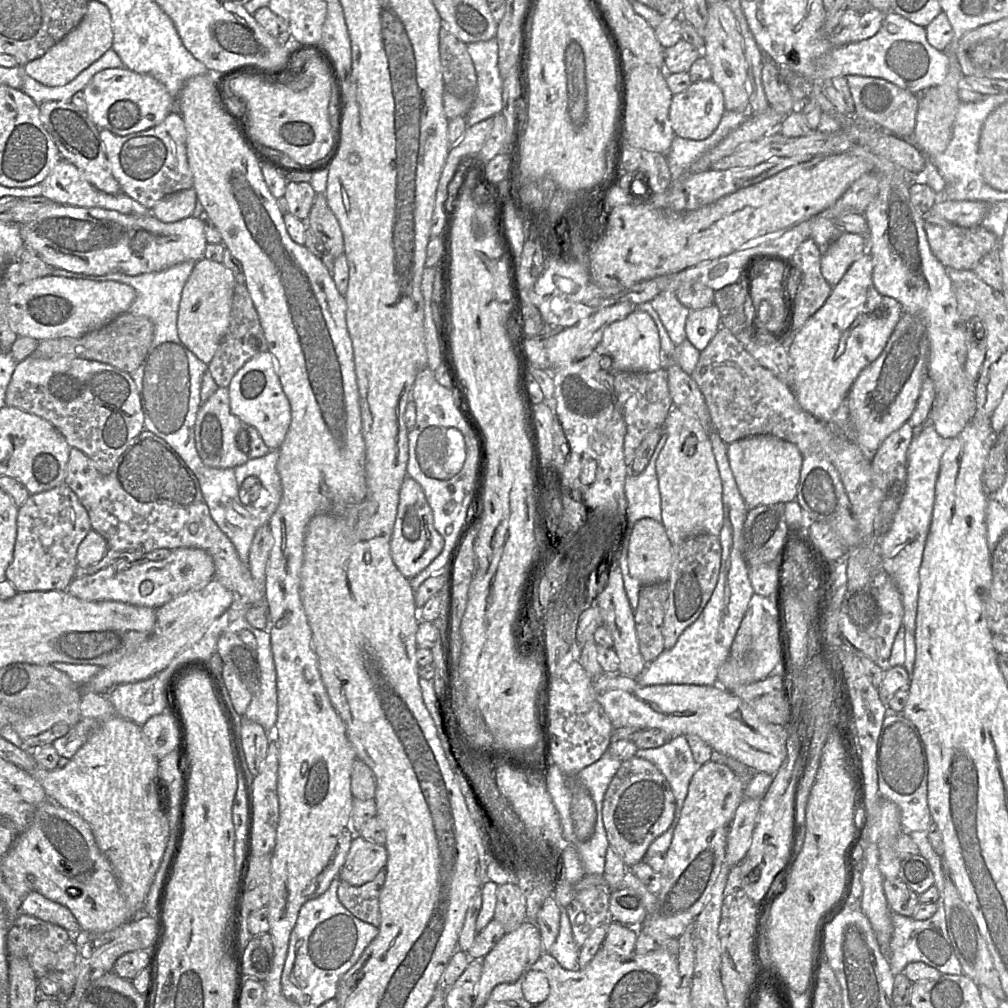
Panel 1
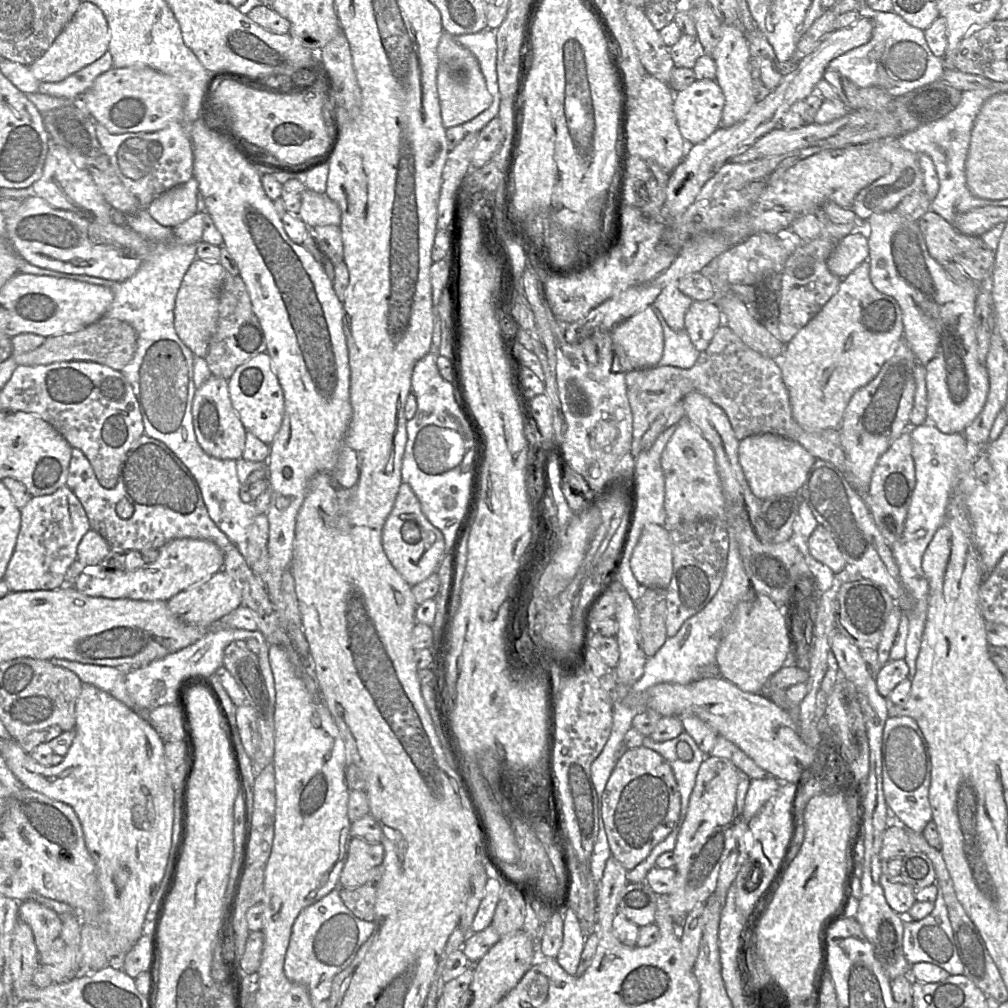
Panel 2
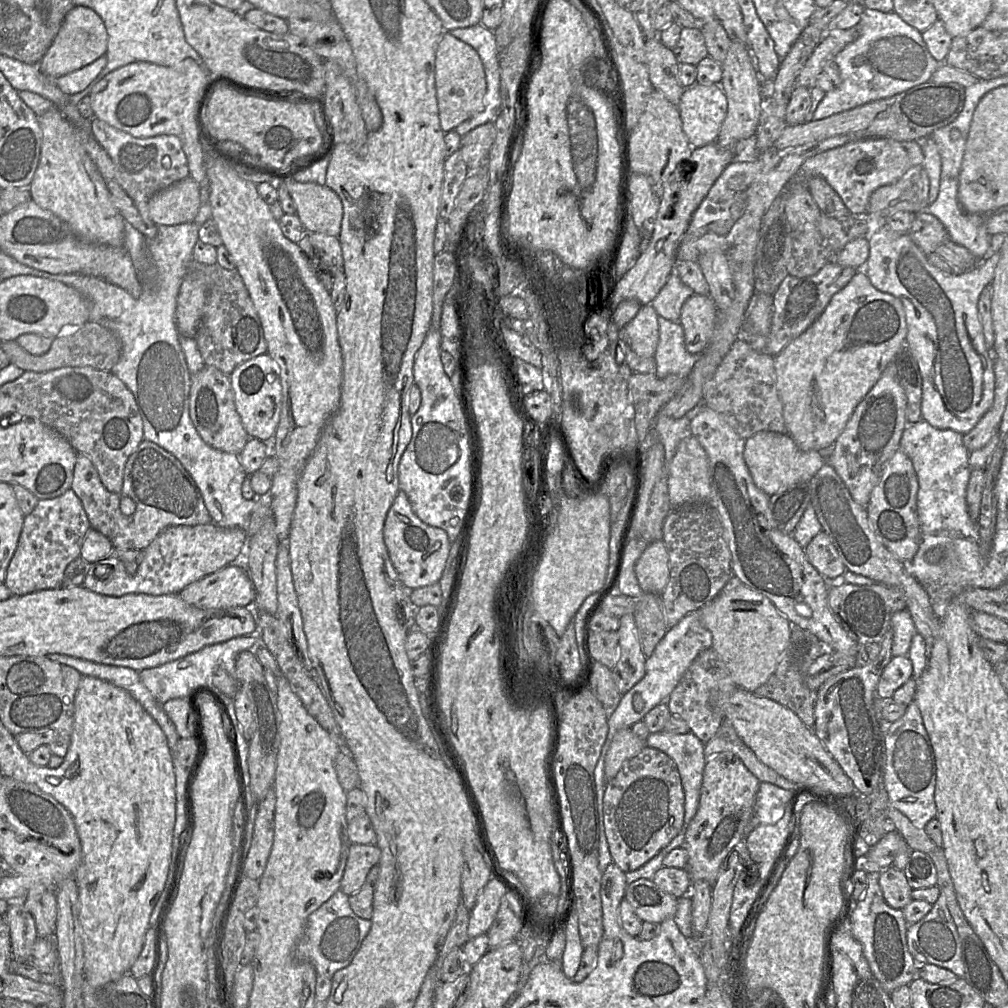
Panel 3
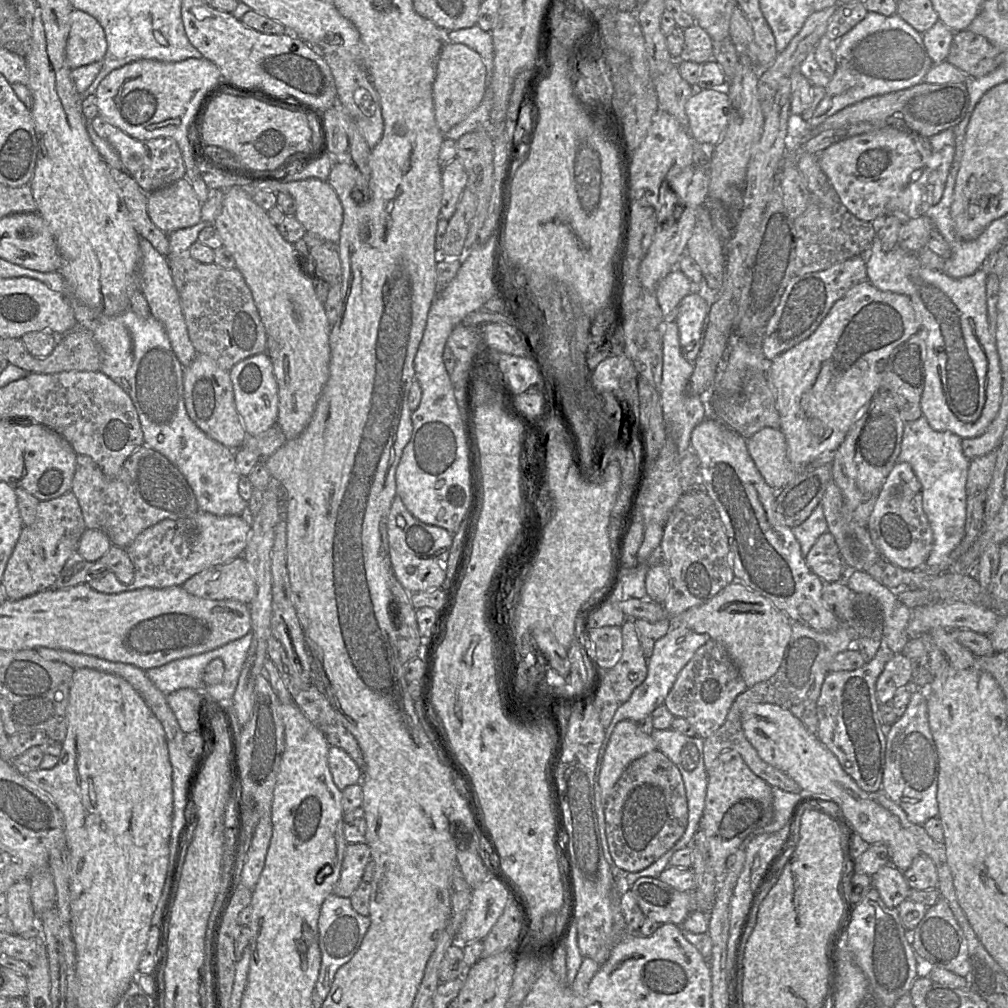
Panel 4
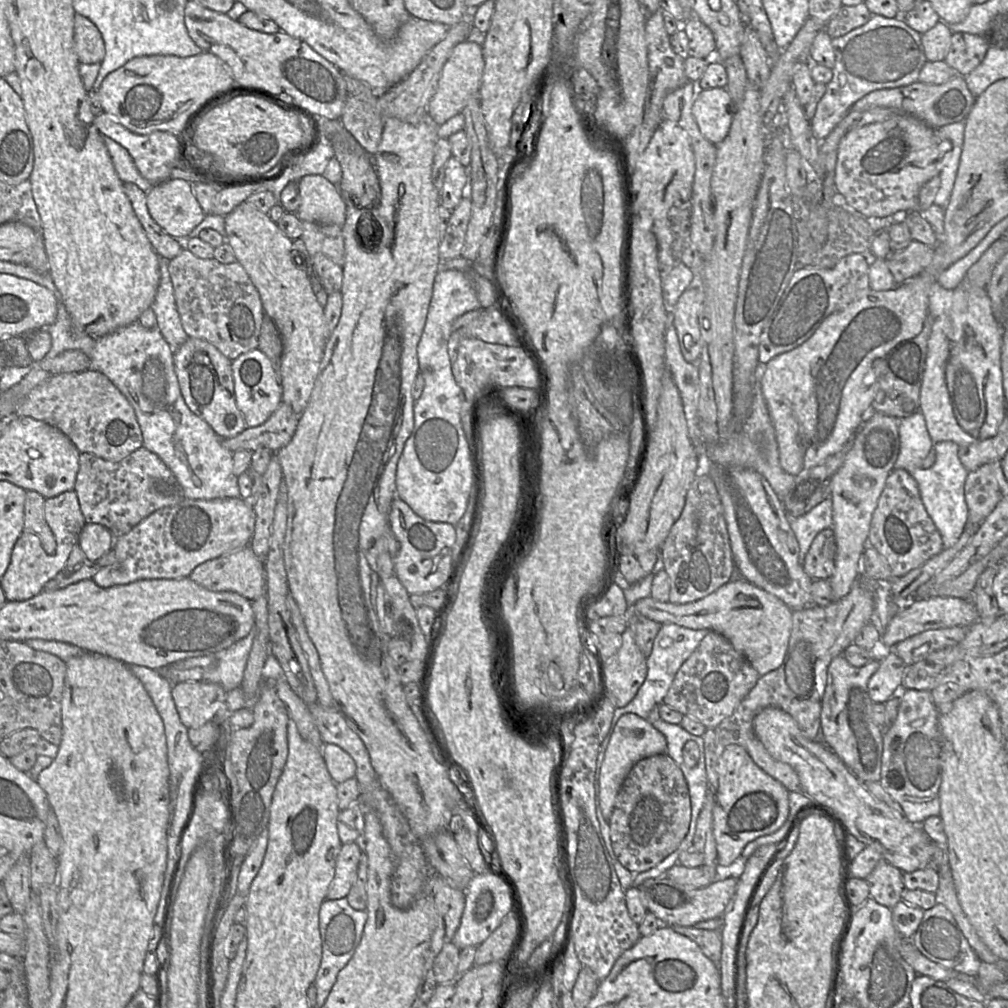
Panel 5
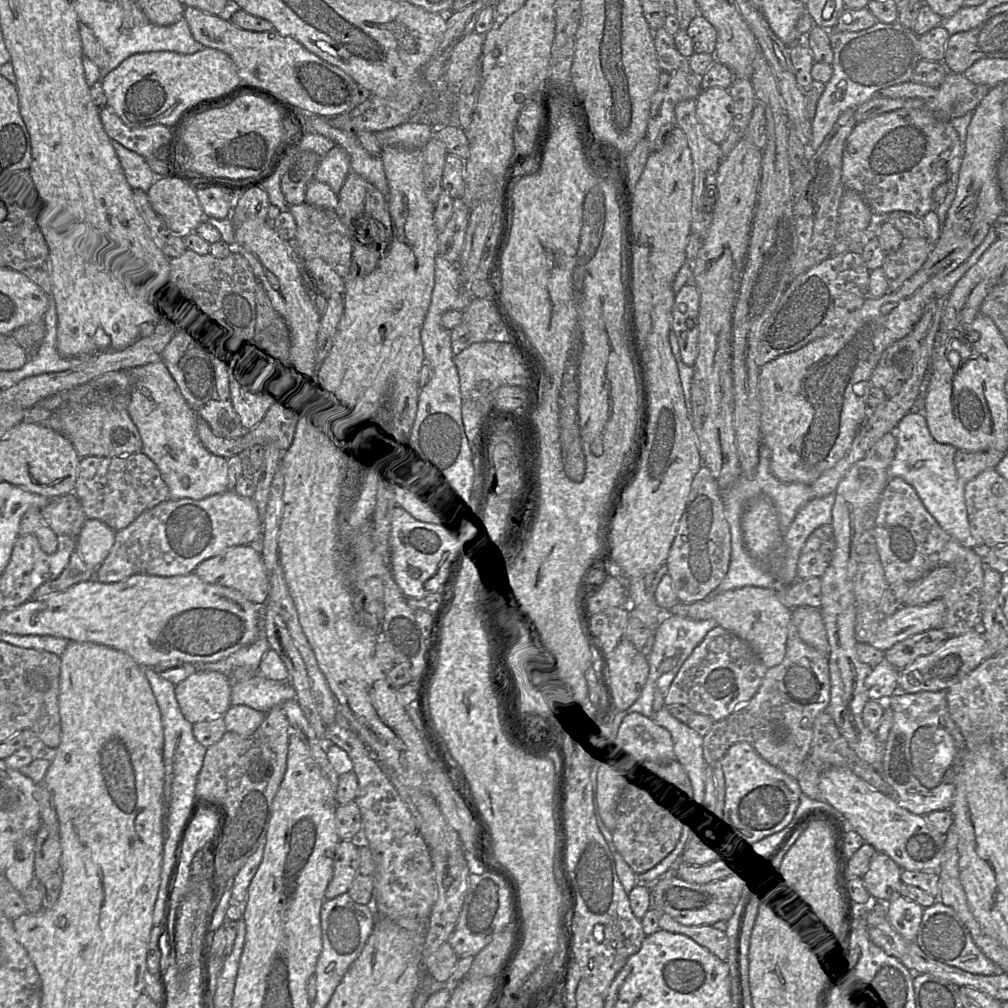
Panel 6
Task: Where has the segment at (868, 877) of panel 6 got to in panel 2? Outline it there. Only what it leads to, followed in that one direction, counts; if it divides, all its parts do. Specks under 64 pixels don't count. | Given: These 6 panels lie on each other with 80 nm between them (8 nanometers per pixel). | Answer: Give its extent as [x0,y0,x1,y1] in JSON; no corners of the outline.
[880,872,917,917]

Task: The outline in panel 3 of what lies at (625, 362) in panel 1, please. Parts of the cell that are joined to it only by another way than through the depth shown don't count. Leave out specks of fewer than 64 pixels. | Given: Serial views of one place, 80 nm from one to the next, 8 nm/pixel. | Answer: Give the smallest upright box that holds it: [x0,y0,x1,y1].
[620,304,659,357]

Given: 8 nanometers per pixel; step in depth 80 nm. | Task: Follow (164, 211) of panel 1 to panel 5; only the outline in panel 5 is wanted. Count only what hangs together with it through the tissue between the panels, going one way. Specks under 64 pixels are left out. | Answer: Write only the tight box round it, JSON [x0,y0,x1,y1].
[147,179,205,241]

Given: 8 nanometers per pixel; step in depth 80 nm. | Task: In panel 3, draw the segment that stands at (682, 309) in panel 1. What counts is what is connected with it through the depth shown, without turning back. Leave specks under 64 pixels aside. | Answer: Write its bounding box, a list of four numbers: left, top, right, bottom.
[651,271,693,322]

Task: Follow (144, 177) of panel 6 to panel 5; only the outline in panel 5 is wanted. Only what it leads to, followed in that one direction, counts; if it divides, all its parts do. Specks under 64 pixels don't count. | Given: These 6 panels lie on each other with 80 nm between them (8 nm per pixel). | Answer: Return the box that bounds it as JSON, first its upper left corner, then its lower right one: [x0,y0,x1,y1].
[102,136,153,193]

